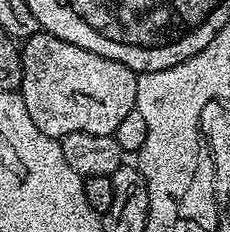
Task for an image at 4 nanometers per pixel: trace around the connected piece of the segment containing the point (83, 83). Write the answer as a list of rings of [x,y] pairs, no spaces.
[[[46,31],[35,32],[30,39],[23,41],[22,51],[22,86],[20,97],[34,118],[34,126],[42,130],[42,134],[57,138],[66,134],[106,134],[111,136],[118,130],[118,122],[126,118],[136,107],[136,77],[125,64],[110,58],[102,58],[102,54],[94,54],[90,50],[82,50],[82,46],[74,46],[74,42],[66,42]]]

